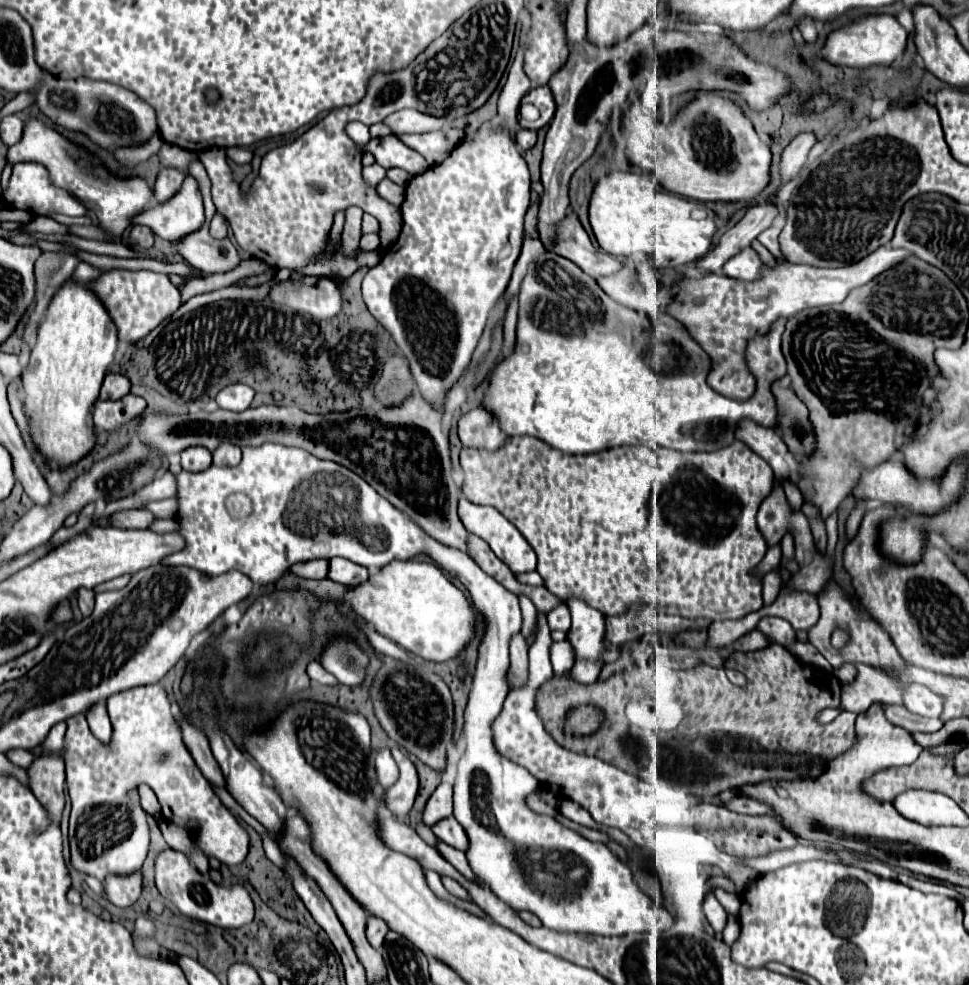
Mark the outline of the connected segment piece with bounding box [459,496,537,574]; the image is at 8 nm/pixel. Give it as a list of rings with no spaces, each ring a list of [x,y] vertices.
[[[465,496],[459,498],[459,518],[463,522],[463,526],[467,526],[467,530],[479,538],[483,538],[491,550],[497,554],[497,558],[501,558],[514,574],[535,571],[537,567],[537,556],[533,552],[533,548],[529,546],[529,542],[521,536],[521,532],[495,508],[487,508],[487,506],[479,506],[469,502]]]

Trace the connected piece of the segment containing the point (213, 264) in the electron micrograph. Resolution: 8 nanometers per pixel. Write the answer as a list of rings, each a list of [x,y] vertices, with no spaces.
[[[207,190],[205,196],[205,226],[197,230],[195,234],[189,234],[179,244],[175,244],[175,250],[193,266],[199,268],[203,274],[223,274],[239,266],[241,258],[235,250],[235,246],[225,240],[215,240],[209,236],[209,220],[215,214],[215,206],[211,202],[211,192]]]

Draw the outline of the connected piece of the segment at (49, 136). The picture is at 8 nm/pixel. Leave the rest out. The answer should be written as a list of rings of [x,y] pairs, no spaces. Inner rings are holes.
[[[29,118],[25,124],[23,140],[9,148],[7,152],[7,164],[15,166],[17,162],[37,162],[43,164],[49,172],[49,180],[53,186],[69,192],[75,200],[79,200],[85,208],[93,210],[99,218],[99,228],[107,236],[121,238],[125,228],[129,226],[129,218],[143,212],[153,202],[153,190],[145,184],[141,178],[129,178],[119,180],[107,172],[107,168],[91,156],[87,150],[75,146],[67,138],[63,138],[59,132],[55,132],[51,126],[43,124],[37,118]]]

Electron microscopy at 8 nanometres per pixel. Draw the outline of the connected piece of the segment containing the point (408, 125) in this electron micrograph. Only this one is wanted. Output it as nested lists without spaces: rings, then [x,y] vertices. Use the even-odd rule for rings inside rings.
[[[407,108],[407,110],[399,110],[399,112],[391,114],[389,118],[385,118],[385,124],[391,126],[393,134],[415,134],[415,132],[419,134],[419,132],[441,130],[449,124],[449,120],[421,114],[419,110]]]

